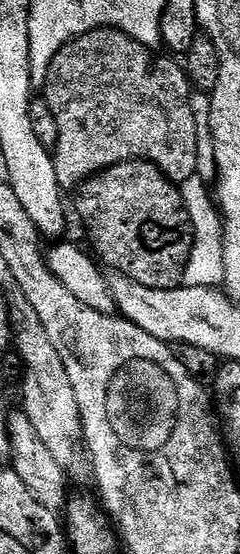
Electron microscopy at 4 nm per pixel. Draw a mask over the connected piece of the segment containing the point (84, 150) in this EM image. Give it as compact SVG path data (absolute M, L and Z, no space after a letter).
M104 26L87 34L80 34L60 48L52 60L46 81L46 106L58 125L58 143L54 146L52 172L58 178L63 191L102 173L109 166L121 162L145 160L159 166L163 174L175 184L185 184L197 172L197 130L192 112L192 83L183 63L155 52L140 44L123 30Z

